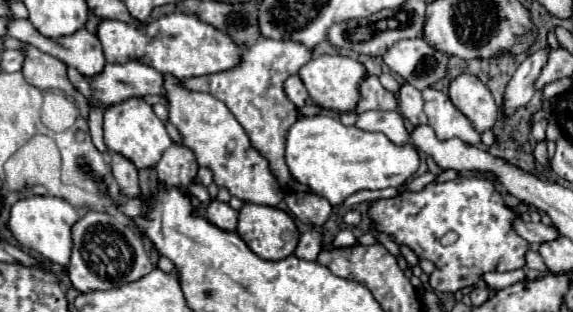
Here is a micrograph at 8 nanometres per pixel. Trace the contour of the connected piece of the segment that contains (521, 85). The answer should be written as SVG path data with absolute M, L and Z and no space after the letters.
M549 47L547 49L541 49L537 53L531 53L521 65L519 69L515 71L515 75L511 77L507 89L505 89L505 95L503 95L503 113L505 117L511 117L519 107L527 105L535 93L533 89L533 83L541 71L541 67L545 65L547 61L547 53L549 53Z

